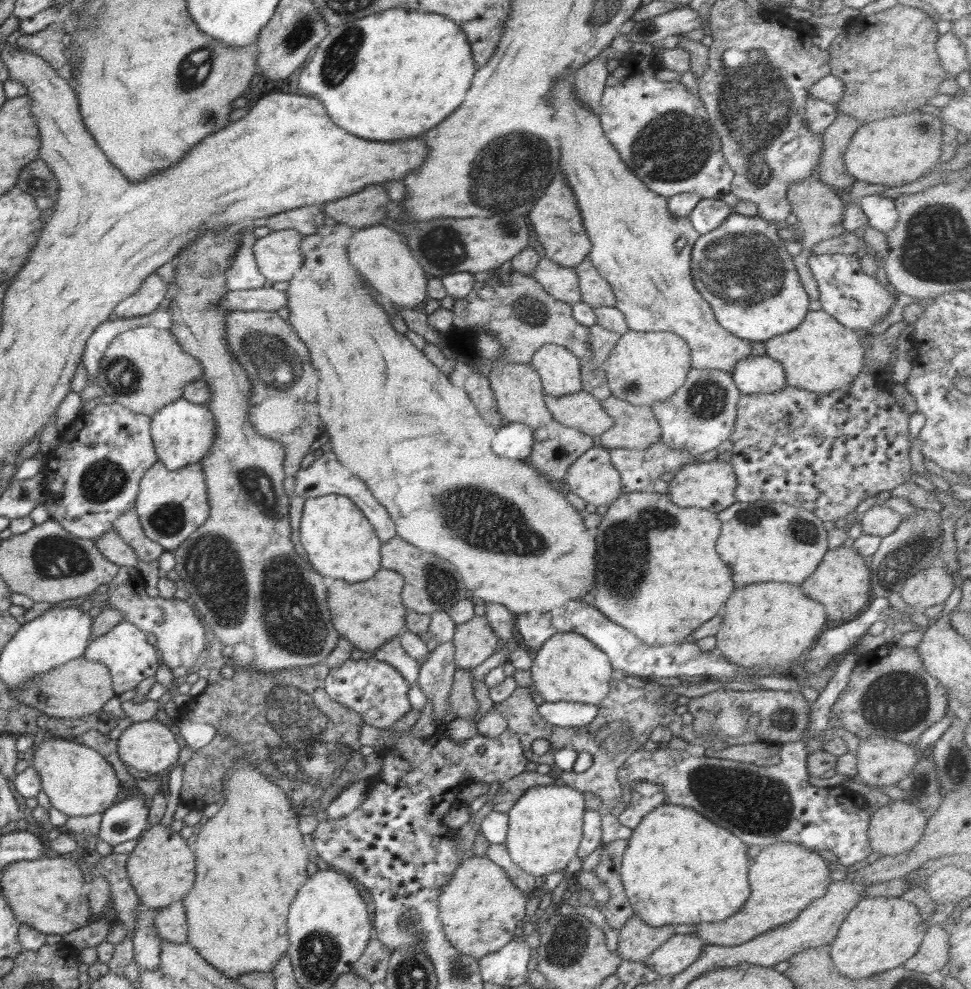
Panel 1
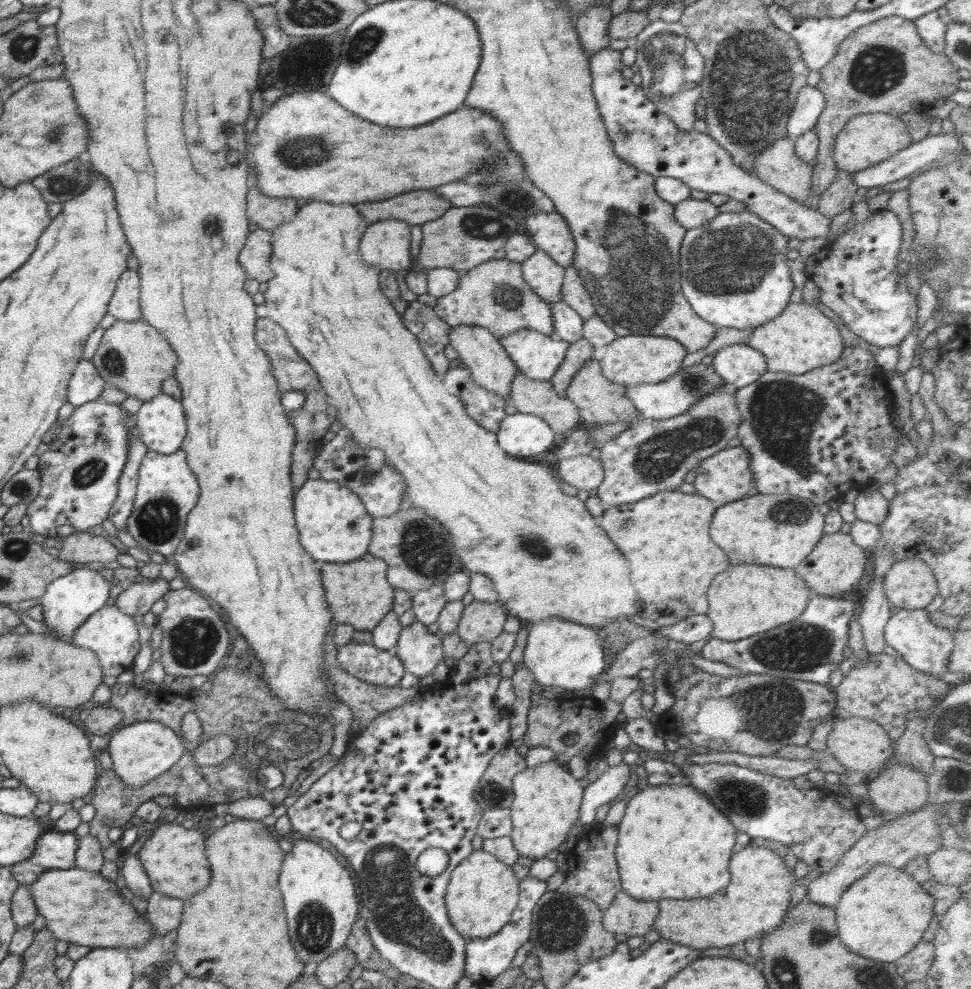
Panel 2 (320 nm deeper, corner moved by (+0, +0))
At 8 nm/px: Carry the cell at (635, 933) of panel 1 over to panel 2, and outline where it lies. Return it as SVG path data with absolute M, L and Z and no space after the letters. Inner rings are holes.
M623 891L618 892L618 894L614 896L614 900L607 909L608 910L603 911L602 925L608 932L613 932L617 934L618 937L623 934L628 937L644 936L644 934L653 929L656 918L660 914L659 905L656 902L636 900Z

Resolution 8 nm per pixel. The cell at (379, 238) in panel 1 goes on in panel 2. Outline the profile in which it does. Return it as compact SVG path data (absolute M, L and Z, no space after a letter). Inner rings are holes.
M386 220L382 224L368 224L363 232L359 251L361 259L379 272L409 270L413 263L410 255L411 225L403 220Z

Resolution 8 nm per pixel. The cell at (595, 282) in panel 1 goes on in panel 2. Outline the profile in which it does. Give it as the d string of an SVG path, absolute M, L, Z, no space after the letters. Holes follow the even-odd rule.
M570 265L565 268L564 282L561 286L561 300L574 309L584 320L595 315L596 309L579 272Z

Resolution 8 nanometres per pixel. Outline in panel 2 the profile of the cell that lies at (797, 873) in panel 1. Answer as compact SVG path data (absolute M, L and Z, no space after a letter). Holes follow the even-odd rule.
M759 841L744 845L740 852L736 852L730 860L730 874L732 880L724 892L716 892L716 896L700 898L700 900L666 899L656 902L659 905L660 914L656 918L653 930L657 930L661 938L696 948L702 951L707 948L724 948L736 943L742 943L748 938L758 938L760 932L772 931L772 928L780 927L782 920L790 906L790 891L794 889L797 881L794 870L788 870L784 858L780 858L776 852L766 848Z

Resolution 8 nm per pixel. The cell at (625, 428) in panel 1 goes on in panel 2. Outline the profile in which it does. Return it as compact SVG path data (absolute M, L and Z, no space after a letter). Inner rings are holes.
M598 357L587 360L587 363L580 365L580 370L576 372L570 386L568 386L567 396L576 404L580 417L587 425L603 425L624 423L634 424L641 418L640 412L634 407L632 401L626 397L626 387L620 384L612 384L610 380L604 378Z

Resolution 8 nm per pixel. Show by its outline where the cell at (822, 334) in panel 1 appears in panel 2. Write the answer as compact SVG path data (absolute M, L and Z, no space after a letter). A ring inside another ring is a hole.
M804 301L788 303L782 314L756 327L754 332L749 335L747 345L764 355L769 372L786 372L794 376L820 368L820 365L824 366L836 362L845 347L836 323L824 315L818 306L810 305Z

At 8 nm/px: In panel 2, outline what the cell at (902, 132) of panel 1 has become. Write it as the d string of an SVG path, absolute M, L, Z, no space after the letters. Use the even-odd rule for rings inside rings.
M888 113L854 115L837 134L832 156L838 169L852 174L877 165L895 152L910 146L911 142L909 128L900 116Z

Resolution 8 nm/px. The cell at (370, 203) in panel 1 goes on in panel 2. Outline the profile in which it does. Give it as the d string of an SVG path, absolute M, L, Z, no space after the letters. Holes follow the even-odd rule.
M414 190L406 192L382 202L372 204L356 204L358 212L368 218L370 222L386 220L386 218L398 218L408 222L409 225L423 225L431 220L440 218L448 208L448 200L436 196L428 190Z

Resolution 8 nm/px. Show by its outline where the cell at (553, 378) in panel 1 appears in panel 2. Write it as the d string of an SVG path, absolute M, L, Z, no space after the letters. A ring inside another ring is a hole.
M532 329L500 337L516 367L532 380L550 381L564 360L569 343Z

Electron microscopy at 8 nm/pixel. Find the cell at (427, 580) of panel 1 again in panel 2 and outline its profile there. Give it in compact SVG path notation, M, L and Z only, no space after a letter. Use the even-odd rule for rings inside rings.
M402 508L387 518L373 518L373 535L368 553L377 556L388 564L387 579L394 589L402 589L410 594L426 590L434 584L444 584L450 574L466 571L460 558L454 552L450 534L418 508Z

